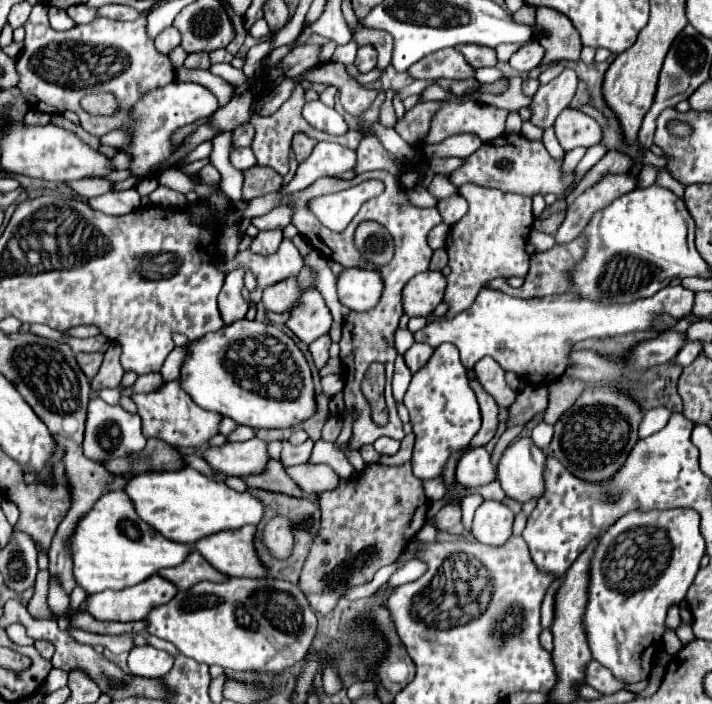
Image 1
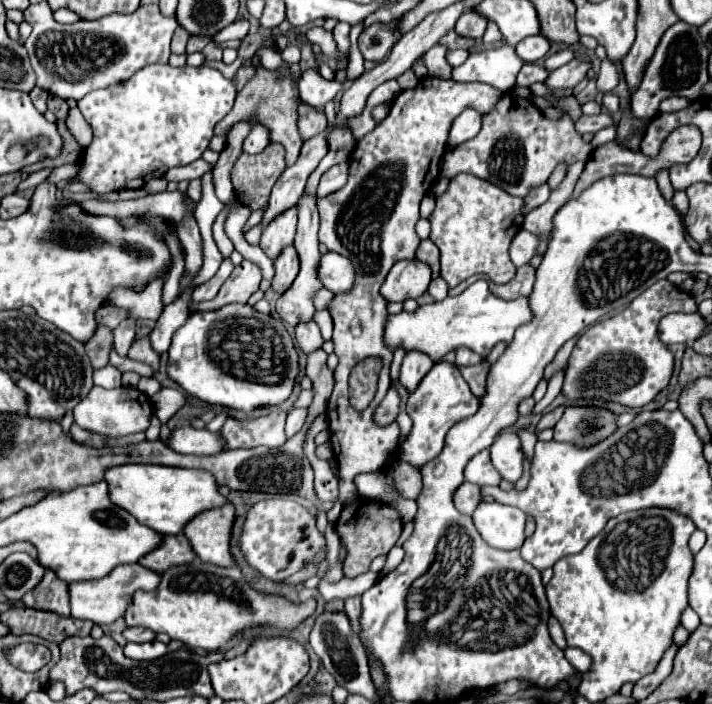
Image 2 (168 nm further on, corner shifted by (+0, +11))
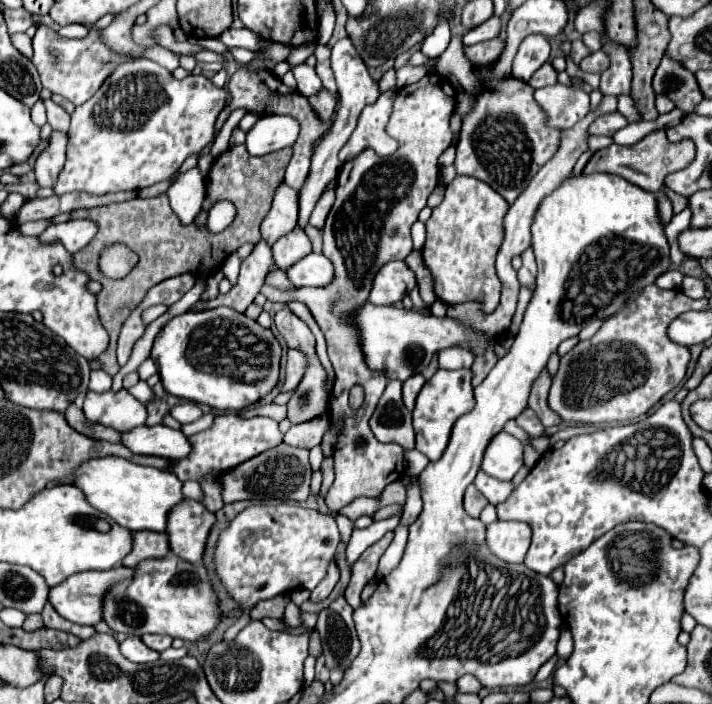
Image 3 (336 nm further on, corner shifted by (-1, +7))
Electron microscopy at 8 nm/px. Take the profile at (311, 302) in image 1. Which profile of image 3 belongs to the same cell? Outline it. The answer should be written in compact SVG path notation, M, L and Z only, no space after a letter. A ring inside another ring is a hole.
M288 350L288 356L286 356L286 378L280 386L280 392L290 392L298 386L298 380L302 380L302 372L306 370L306 362L302 360L302 352L294 352L294 350Z

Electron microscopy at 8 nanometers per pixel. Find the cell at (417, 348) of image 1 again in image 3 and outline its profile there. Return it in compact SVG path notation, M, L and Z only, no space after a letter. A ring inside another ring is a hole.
M418 374L418 376L412 376L410 380L404 382L404 386L402 386L402 398L404 398L404 406L406 406L408 410L414 408L416 396L418 396L420 388L424 386L424 382L426 382L426 380L424 380L420 374Z

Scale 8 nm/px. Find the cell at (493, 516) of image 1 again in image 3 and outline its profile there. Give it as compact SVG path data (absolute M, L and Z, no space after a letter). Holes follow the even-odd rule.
M496 520L486 528L488 548L504 562L522 564L530 546L530 526L524 522Z

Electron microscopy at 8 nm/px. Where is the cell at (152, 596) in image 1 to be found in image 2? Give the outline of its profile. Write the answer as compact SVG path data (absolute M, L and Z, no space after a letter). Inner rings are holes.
M123 564L117 566L109 576L101 578L101 580L85 580L85 582L77 582L77 584L69 584L69 596L71 596L71 614L75 618L83 618L83 620L93 620L95 624L113 624L115 620L123 618L131 598L137 590L145 590L151 592L159 586L161 576L141 564Z

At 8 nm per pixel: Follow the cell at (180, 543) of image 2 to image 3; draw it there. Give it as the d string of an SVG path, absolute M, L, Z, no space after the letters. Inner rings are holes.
M138 530L138 532L132 532L132 550L122 560L122 566L136 568L136 564L140 560L164 558L164 556L168 556L168 552L170 552L170 548L168 548L166 534L150 532L150 530Z

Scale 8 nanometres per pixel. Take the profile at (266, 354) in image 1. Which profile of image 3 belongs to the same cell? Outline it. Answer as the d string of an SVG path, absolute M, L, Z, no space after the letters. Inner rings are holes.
M214 308L174 316L154 338L150 358L168 394L222 412L238 412L276 386L280 352L280 342L256 320L232 308Z

